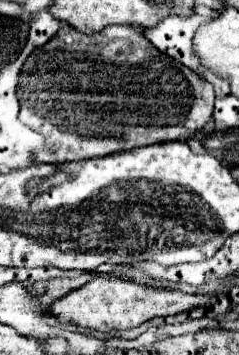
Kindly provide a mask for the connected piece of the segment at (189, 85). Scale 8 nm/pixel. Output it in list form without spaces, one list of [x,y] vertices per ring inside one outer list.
[[[110,25],[98,35],[84,35],[72,27],[64,27],[24,63],[20,71],[18,99],[20,119],[44,135],[48,143],[44,149],[34,153],[34,163],[40,165],[102,157],[118,149],[166,143],[176,139],[186,141],[188,137],[198,135],[210,121],[214,107],[214,87],[192,69],[160,53],[134,27]]]

